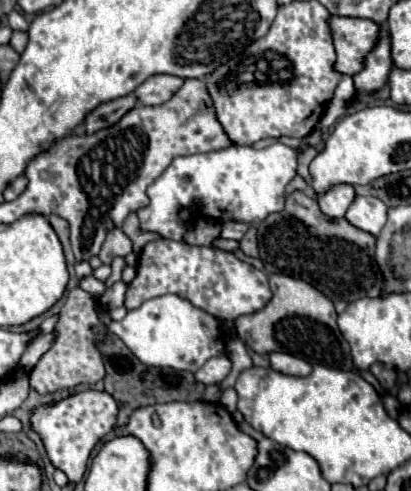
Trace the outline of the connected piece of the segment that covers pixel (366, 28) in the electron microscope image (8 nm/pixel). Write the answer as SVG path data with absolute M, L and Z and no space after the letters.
M329 18L333 30L333 42L337 50L337 70L341 74L355 76L365 66L365 56L377 46L381 26L363 18Z

